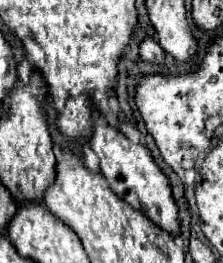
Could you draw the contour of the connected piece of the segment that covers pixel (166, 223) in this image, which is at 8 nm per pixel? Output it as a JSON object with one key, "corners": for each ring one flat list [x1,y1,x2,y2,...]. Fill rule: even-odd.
{"corners":[[102,120,94,126,94,136,92,136,92,150,100,158,100,170,104,178,108,180,110,188,132,208,138,208,156,224,158,228,164,228,170,236,180,236,180,216,178,216,178,206,172,198,172,190,168,184,168,178,162,174,162,170,154,164,152,156,148,150,140,144,132,144,120,130,108,128]]}

